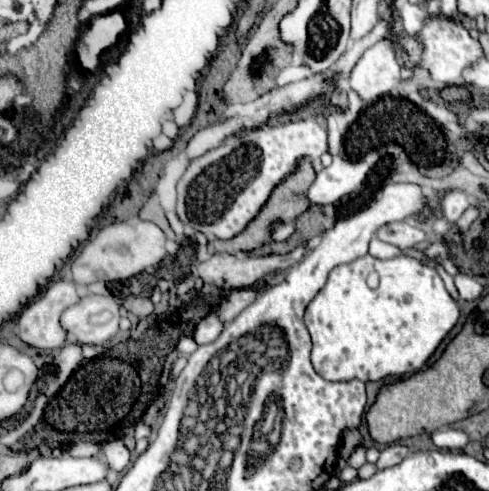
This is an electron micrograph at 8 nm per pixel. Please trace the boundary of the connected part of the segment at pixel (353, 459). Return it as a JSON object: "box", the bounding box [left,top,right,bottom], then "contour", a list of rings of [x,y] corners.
{"box":[347,444,367,468],"contour":[[[359,444],[353,452],[351,452],[351,456],[349,456],[349,460],[347,460],[347,464],[349,466],[353,466],[353,468],[359,468],[359,466],[363,466],[367,460],[365,460],[365,444]]]}

